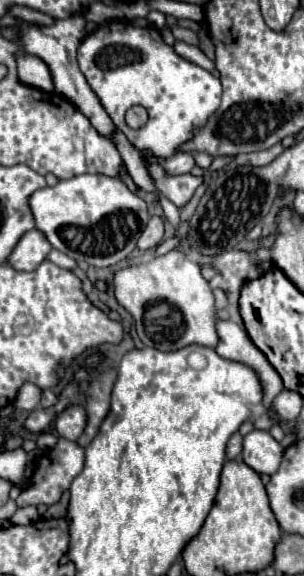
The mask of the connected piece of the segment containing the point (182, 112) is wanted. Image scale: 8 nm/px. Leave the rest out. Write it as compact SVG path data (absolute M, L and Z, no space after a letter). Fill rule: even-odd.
M110 22L110 26L100 26L92 34L88 34L78 50L78 64L82 74L86 76L90 88L100 98L104 110L114 120L116 128L124 132L124 136L134 144L140 152L148 152L160 160L172 158L180 146L196 136L198 130L202 130L208 122L208 118L218 110L220 96L222 96L222 84L218 78L214 78L208 70L200 68L198 64L182 58L174 52L172 46L168 46L160 32L152 26L138 28L128 22ZM132 106L144 106L150 112L150 122L140 128L132 130L124 122L124 114Z

